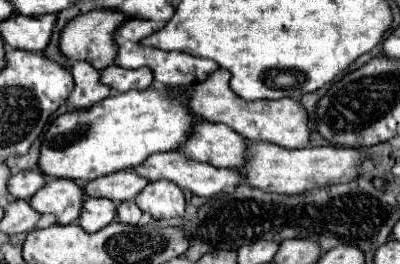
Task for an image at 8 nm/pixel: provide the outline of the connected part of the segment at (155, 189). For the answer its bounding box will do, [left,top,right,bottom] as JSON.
[136,180,184,220]

